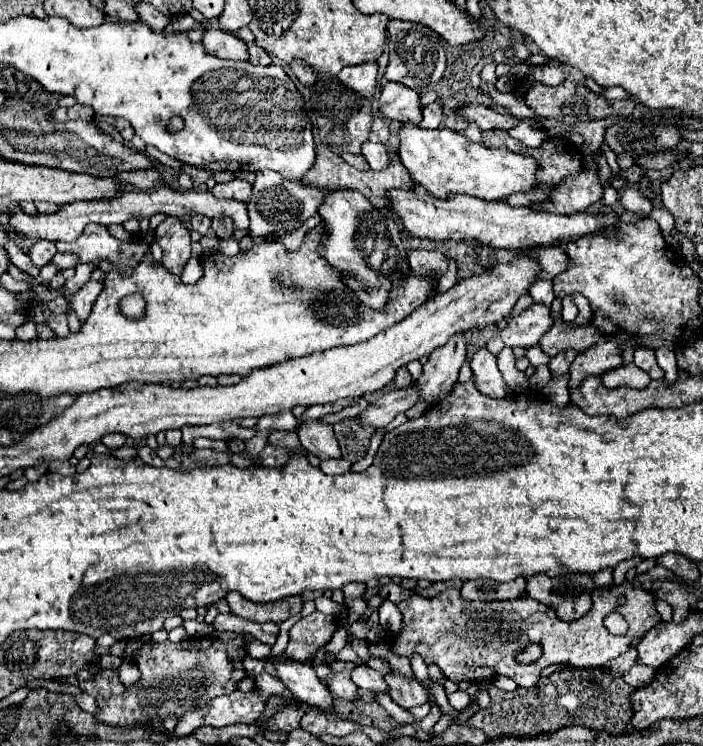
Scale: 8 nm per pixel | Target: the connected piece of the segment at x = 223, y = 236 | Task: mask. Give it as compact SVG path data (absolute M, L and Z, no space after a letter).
M216 218L216 220L212 220L212 230L216 232L216 236L220 240L228 240L228 238L234 236L234 224L228 218Z

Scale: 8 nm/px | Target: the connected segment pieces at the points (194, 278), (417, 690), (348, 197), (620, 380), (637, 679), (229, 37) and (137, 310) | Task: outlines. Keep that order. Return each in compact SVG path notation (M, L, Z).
M190 258L186 263L181 275L181 281L184 284L194 284L203 276L203 269L200 261L195 258Z
M390 672L390 674L384 674L384 680L390 686L390 690L388 690L390 698L406 710L422 706L424 702L428 701L428 691L424 690L415 678L402 678L402 676Z
M352 190L328 192L318 214L326 232L318 248L320 256L326 258L334 268L352 276L350 288L354 288L362 304L382 310L392 282L410 272L406 250L400 240L400 228L394 216L386 210L374 208L364 194Z
M634 364L620 366L602 376L602 384L606 388L646 388L650 384L650 376Z
M634 664L630 668L630 672L624 676L624 682L632 688L640 688L644 684L648 684L654 678L654 670L652 668L644 668L644 664Z
M208 30L204 34L204 48L206 52L218 58L232 58L232 60L248 60L248 46L238 40L238 36L222 32L222 30Z
M126 296L126 300L120 302L120 312L126 314L130 320L144 316L144 298L138 296Z

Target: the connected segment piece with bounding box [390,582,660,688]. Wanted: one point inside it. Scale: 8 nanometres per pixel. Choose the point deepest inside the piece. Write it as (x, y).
(475, 641)

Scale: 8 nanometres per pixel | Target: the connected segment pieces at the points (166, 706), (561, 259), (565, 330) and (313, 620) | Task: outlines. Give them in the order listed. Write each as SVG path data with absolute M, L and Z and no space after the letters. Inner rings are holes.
M194 636L178 644L166 642L148 642L140 648L134 664L140 670L140 680L132 686L126 686L124 694L110 698L96 698L98 712L94 718L102 724L138 728L148 726L154 716L160 720L168 716L182 718L188 710L206 706L212 698L222 694L232 694L238 688L238 682L248 676L242 662L248 656L246 640L234 638L222 642L212 636Z
M534 248L532 252L526 252L526 256L538 258L538 262L542 266L540 278L544 278L544 280L552 280L556 274L566 272L568 264L570 264L570 258L564 252L564 248Z
M556 322L542 338L540 338L540 350L548 354L550 358L564 350L576 350L578 354L584 352L588 346L592 346L600 338L600 332L592 328L592 324L584 328L570 328L568 324Z
M316 610L290 628L290 642L286 654L292 656L296 662L302 662L310 654L318 652L326 642L330 642L334 630L336 620Z

